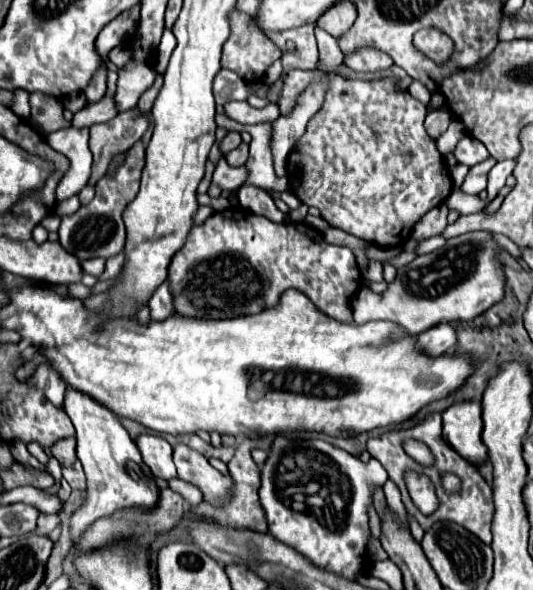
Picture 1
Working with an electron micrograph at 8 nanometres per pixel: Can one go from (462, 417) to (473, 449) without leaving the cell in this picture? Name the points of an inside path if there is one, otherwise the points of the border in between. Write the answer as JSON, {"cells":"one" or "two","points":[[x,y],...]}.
{"cells":"one","points":[[464,431]]}

